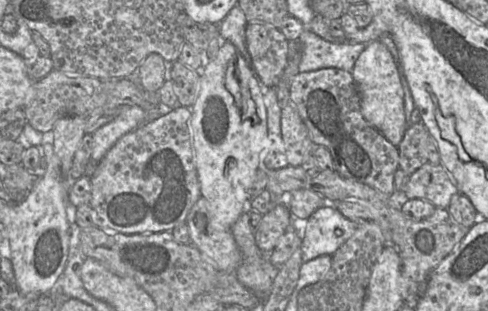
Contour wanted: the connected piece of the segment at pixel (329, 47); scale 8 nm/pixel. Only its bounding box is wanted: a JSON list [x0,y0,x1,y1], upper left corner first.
[298,28,366,72]

